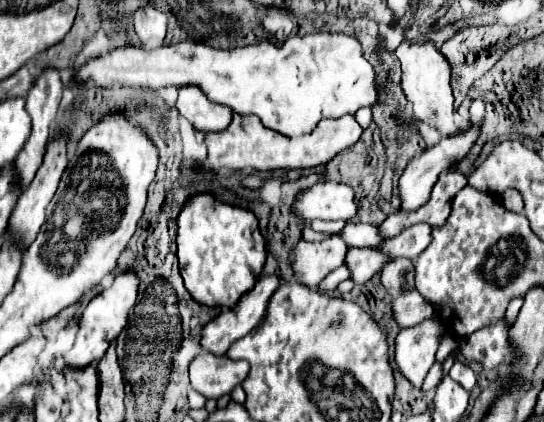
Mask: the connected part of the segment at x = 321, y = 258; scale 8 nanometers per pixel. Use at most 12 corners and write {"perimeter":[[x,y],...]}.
{"perimeter":[[340,234],[298,242],[292,268],[316,288],[344,266],[348,244]]}

